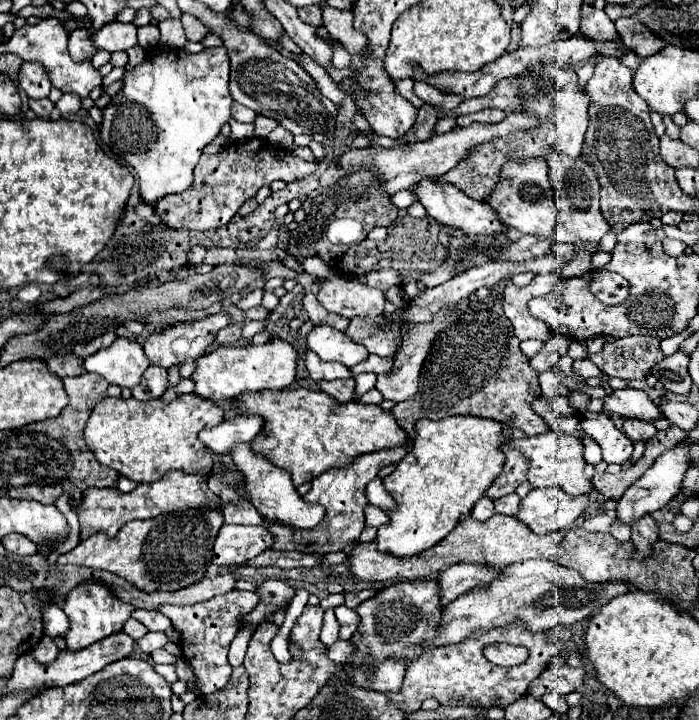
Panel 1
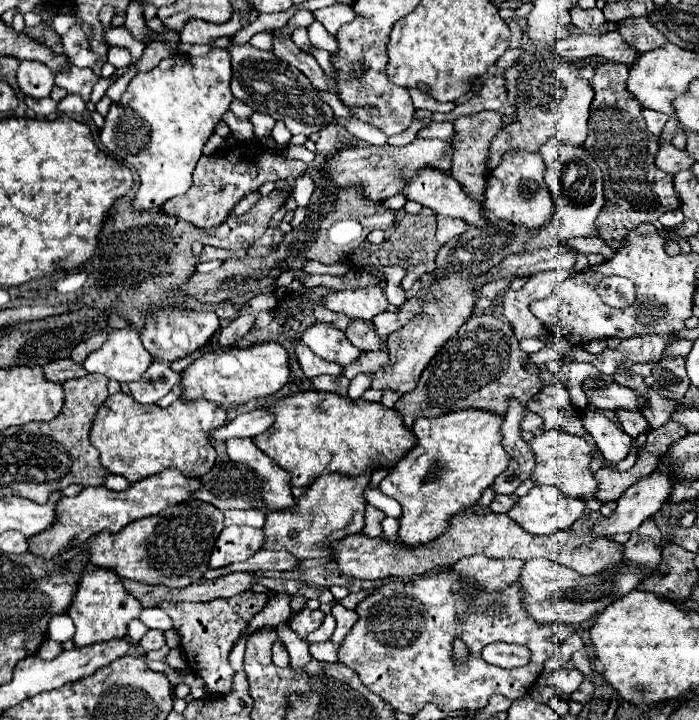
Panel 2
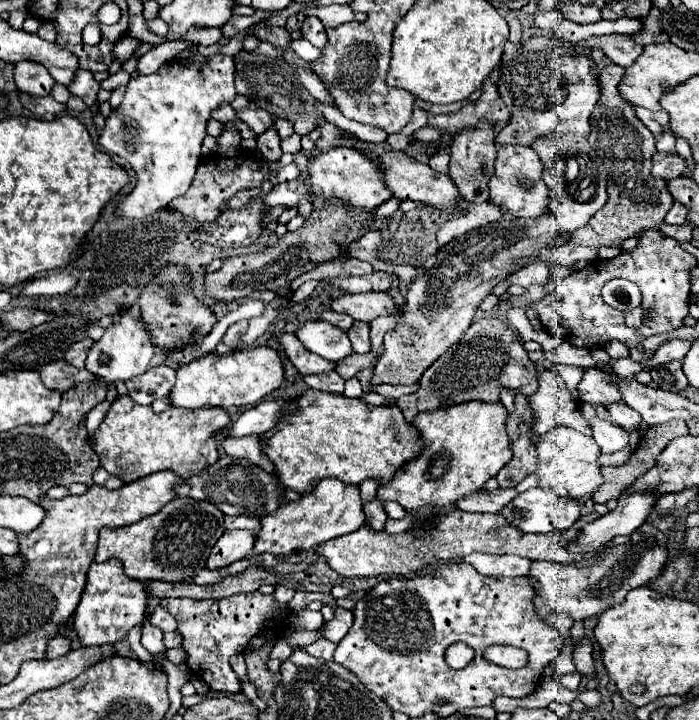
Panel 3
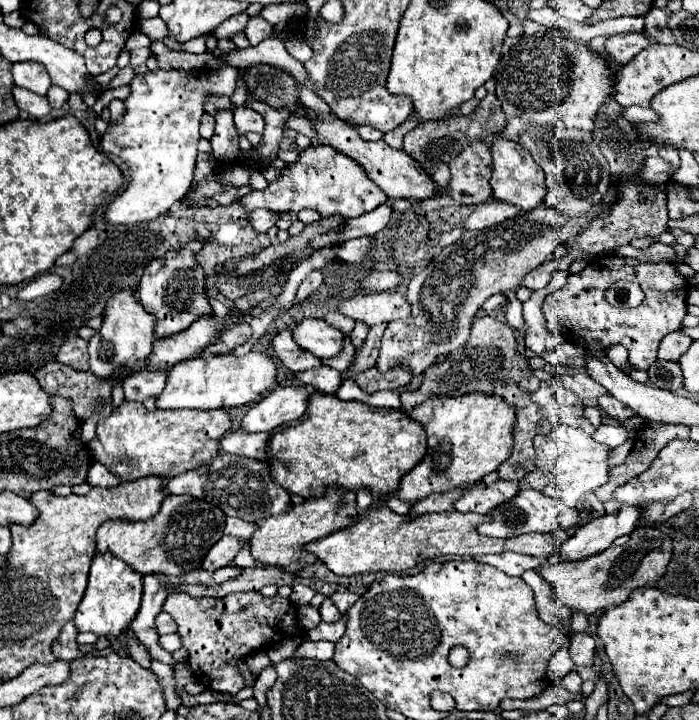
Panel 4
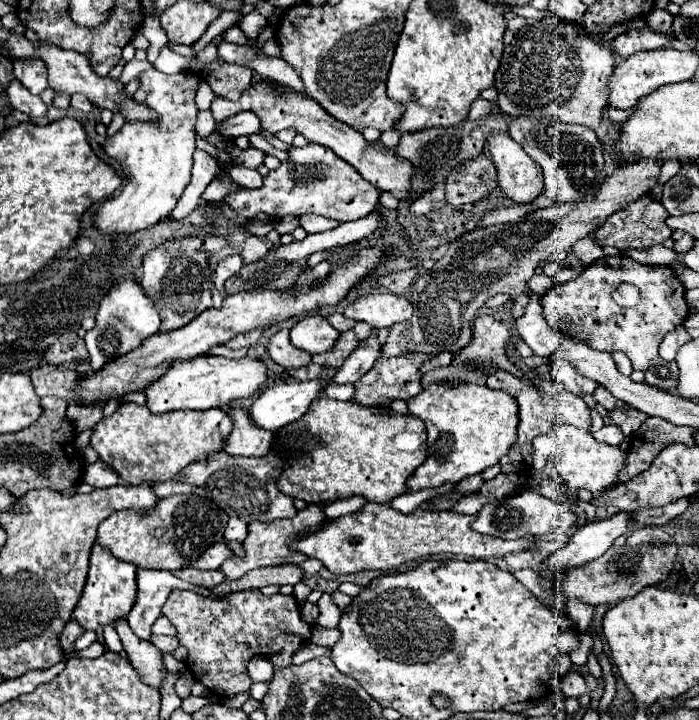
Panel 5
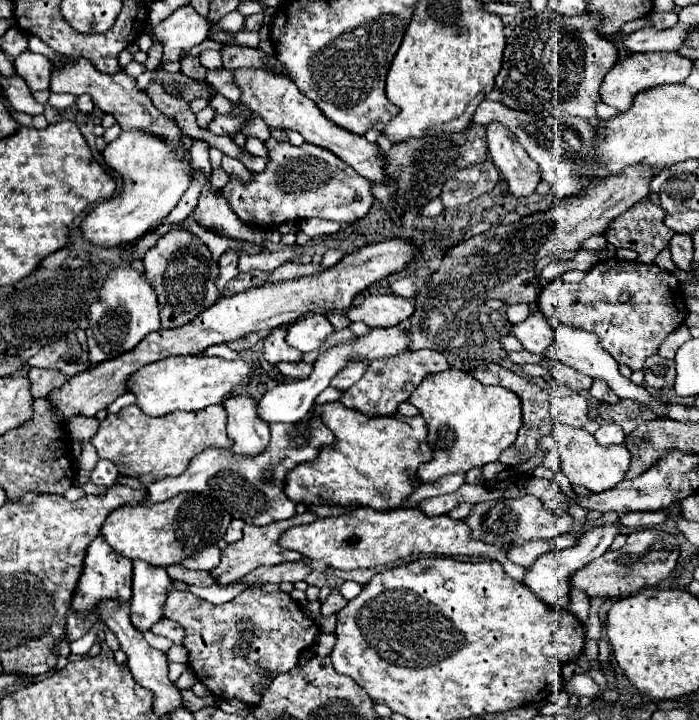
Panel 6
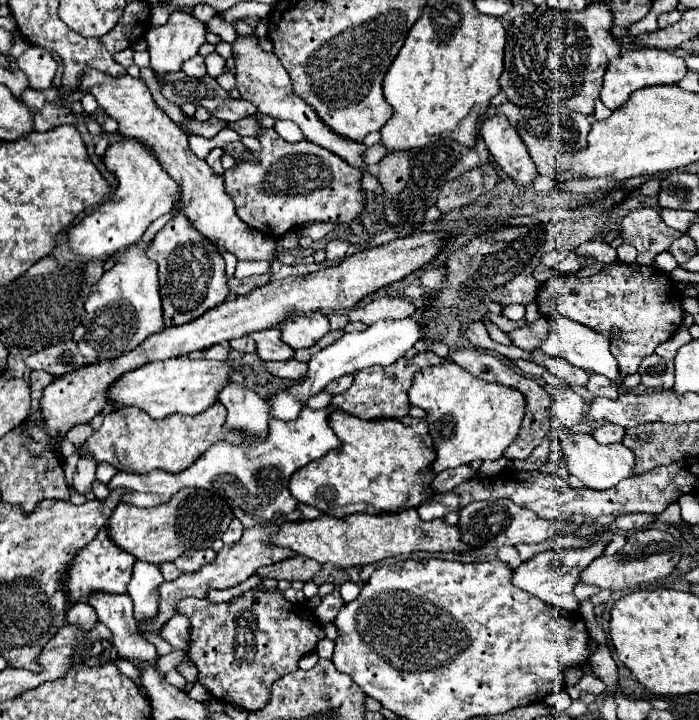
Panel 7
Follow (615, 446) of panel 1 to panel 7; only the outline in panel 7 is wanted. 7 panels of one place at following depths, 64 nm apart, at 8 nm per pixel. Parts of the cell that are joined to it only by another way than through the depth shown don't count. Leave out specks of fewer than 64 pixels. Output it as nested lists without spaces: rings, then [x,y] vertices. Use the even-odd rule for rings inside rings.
[[[604,424],[600,428],[596,428],[592,432],[592,436],[600,442],[600,444],[616,444],[616,442],[622,442],[624,438],[624,428],[616,426],[616,424]]]

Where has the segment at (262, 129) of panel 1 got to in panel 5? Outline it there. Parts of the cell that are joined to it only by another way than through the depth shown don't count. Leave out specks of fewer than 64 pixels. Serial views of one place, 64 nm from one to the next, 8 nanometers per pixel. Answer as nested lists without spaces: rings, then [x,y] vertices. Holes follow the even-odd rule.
[[[238,112],[236,116],[228,118],[222,126],[216,126],[218,132],[230,136],[230,138],[238,138],[238,136],[250,136],[250,134],[256,134],[260,132],[262,124],[258,120],[256,114],[252,112]]]

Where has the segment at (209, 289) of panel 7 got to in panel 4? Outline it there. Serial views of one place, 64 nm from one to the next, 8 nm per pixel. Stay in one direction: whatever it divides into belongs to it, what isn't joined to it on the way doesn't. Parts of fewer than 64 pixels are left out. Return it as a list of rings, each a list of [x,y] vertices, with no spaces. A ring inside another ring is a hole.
[[[192,240],[182,248],[180,252],[170,252],[164,258],[152,260],[148,268],[144,270],[144,276],[140,280],[138,296],[140,304],[148,314],[156,318],[154,334],[158,338],[176,336],[190,328],[192,322],[196,322],[202,316],[212,316],[212,308],[202,292],[202,268],[196,264],[194,254],[202,248],[202,242]]]

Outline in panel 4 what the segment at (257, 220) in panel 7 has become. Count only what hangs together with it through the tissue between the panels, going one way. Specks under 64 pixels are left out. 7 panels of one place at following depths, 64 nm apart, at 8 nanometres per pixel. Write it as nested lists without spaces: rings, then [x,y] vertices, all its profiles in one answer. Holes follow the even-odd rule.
[[[312,146],[304,152],[300,152],[300,158],[296,164],[290,164],[284,170],[284,176],[276,182],[270,182],[266,190],[262,192],[250,192],[240,202],[248,210],[256,208],[268,208],[274,212],[288,212],[288,210],[302,210],[302,208],[314,208],[322,216],[338,214],[340,218],[356,218],[362,216],[380,204],[388,200],[386,192],[376,188],[376,184],[368,178],[364,168],[352,160],[350,156],[338,152],[330,146]]]

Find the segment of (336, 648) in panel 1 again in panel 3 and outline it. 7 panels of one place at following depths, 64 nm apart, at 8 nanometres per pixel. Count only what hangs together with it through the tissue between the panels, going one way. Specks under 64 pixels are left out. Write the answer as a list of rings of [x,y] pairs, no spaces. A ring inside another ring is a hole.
[[[322,638],[322,640],[318,640],[318,642],[314,642],[314,644],[310,644],[310,646],[306,646],[306,652],[308,654],[312,654],[312,656],[316,656],[316,658],[324,658],[324,660],[332,660],[332,654],[334,654],[334,644],[332,642],[328,642],[326,638]]]

